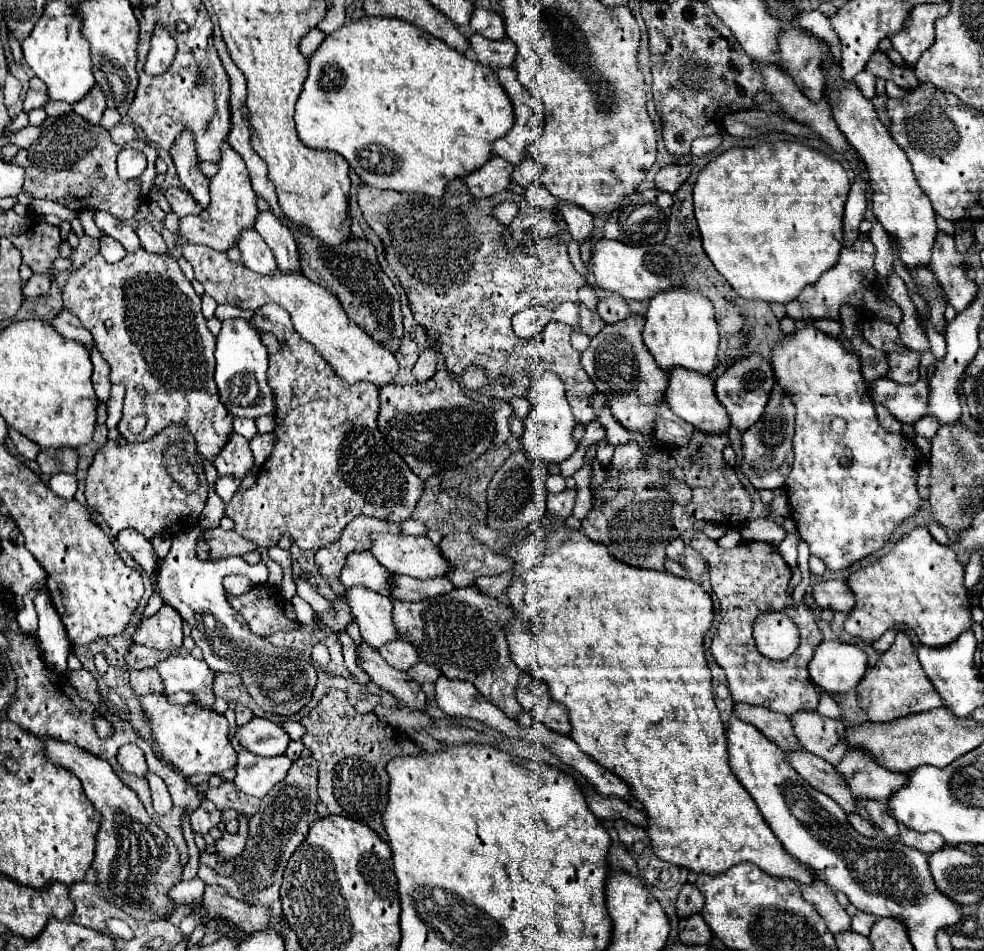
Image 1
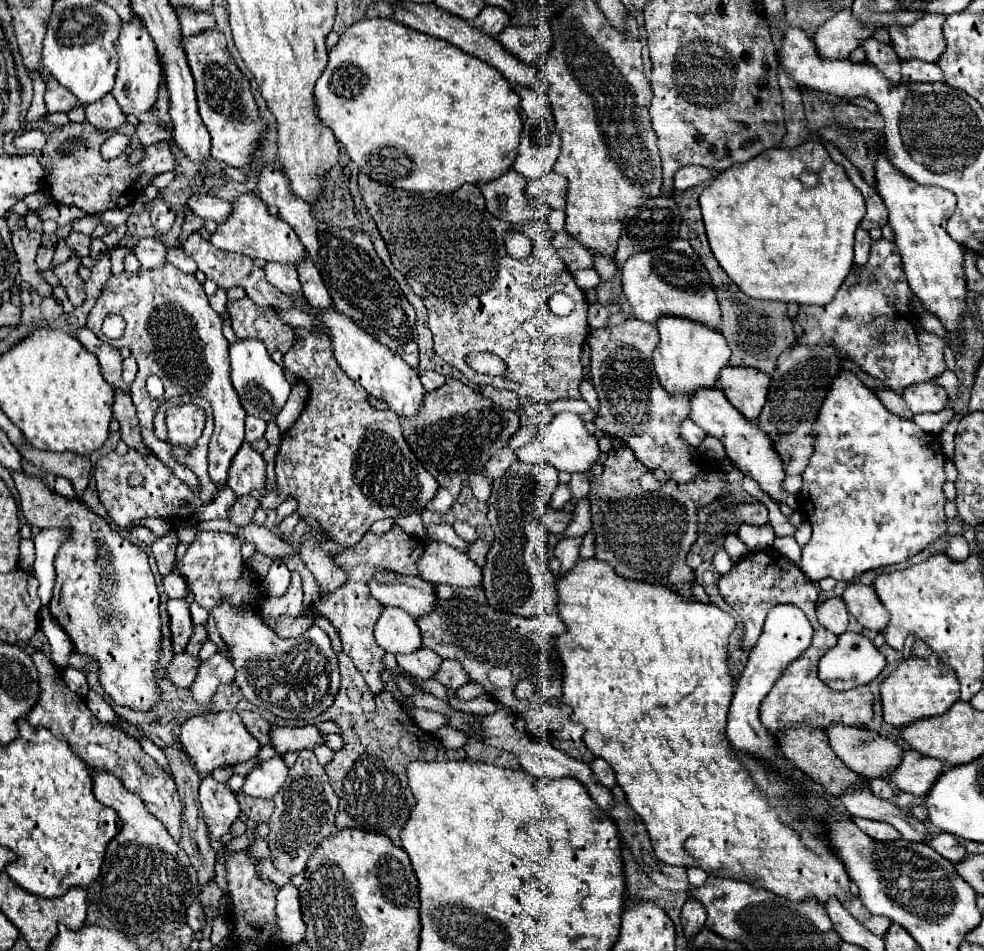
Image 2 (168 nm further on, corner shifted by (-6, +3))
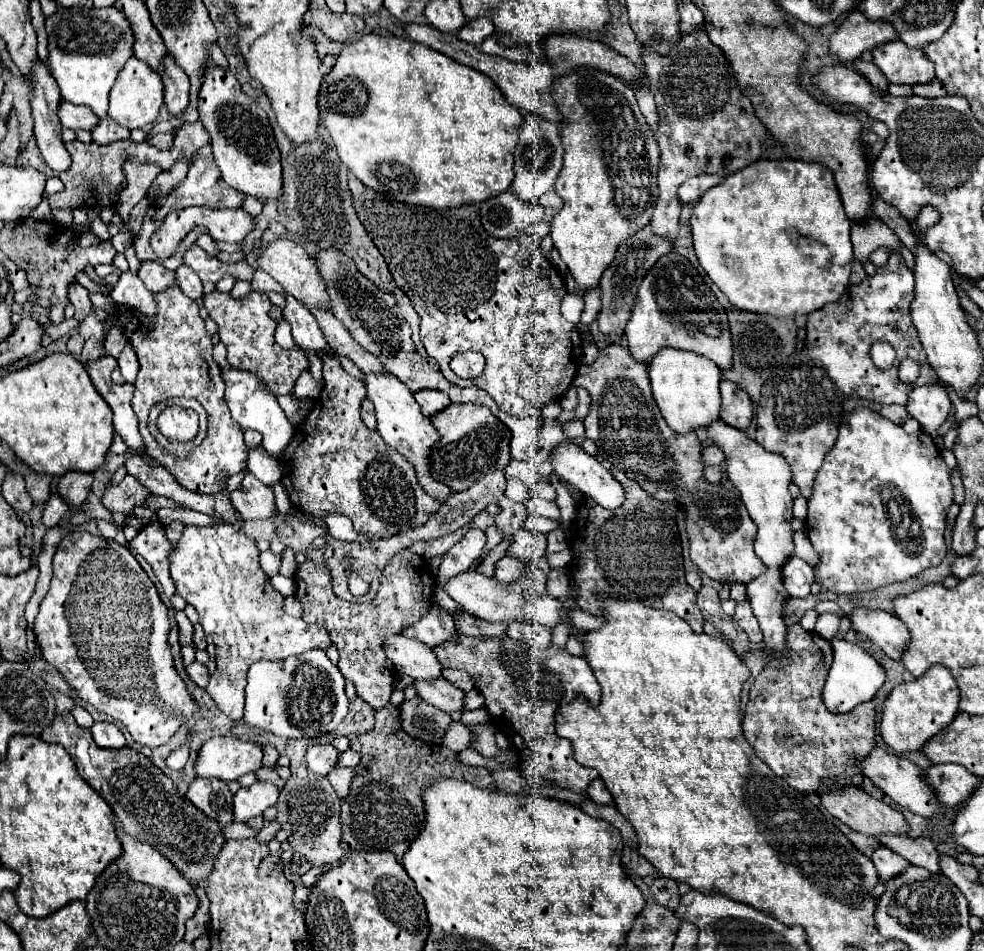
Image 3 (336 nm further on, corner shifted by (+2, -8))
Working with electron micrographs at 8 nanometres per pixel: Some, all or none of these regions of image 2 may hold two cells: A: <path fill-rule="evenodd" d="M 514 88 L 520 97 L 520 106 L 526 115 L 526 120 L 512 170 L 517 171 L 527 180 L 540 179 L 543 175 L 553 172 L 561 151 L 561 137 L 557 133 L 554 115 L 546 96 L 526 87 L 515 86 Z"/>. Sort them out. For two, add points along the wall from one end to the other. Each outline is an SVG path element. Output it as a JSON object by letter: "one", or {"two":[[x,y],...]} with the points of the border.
{"A":"one"}

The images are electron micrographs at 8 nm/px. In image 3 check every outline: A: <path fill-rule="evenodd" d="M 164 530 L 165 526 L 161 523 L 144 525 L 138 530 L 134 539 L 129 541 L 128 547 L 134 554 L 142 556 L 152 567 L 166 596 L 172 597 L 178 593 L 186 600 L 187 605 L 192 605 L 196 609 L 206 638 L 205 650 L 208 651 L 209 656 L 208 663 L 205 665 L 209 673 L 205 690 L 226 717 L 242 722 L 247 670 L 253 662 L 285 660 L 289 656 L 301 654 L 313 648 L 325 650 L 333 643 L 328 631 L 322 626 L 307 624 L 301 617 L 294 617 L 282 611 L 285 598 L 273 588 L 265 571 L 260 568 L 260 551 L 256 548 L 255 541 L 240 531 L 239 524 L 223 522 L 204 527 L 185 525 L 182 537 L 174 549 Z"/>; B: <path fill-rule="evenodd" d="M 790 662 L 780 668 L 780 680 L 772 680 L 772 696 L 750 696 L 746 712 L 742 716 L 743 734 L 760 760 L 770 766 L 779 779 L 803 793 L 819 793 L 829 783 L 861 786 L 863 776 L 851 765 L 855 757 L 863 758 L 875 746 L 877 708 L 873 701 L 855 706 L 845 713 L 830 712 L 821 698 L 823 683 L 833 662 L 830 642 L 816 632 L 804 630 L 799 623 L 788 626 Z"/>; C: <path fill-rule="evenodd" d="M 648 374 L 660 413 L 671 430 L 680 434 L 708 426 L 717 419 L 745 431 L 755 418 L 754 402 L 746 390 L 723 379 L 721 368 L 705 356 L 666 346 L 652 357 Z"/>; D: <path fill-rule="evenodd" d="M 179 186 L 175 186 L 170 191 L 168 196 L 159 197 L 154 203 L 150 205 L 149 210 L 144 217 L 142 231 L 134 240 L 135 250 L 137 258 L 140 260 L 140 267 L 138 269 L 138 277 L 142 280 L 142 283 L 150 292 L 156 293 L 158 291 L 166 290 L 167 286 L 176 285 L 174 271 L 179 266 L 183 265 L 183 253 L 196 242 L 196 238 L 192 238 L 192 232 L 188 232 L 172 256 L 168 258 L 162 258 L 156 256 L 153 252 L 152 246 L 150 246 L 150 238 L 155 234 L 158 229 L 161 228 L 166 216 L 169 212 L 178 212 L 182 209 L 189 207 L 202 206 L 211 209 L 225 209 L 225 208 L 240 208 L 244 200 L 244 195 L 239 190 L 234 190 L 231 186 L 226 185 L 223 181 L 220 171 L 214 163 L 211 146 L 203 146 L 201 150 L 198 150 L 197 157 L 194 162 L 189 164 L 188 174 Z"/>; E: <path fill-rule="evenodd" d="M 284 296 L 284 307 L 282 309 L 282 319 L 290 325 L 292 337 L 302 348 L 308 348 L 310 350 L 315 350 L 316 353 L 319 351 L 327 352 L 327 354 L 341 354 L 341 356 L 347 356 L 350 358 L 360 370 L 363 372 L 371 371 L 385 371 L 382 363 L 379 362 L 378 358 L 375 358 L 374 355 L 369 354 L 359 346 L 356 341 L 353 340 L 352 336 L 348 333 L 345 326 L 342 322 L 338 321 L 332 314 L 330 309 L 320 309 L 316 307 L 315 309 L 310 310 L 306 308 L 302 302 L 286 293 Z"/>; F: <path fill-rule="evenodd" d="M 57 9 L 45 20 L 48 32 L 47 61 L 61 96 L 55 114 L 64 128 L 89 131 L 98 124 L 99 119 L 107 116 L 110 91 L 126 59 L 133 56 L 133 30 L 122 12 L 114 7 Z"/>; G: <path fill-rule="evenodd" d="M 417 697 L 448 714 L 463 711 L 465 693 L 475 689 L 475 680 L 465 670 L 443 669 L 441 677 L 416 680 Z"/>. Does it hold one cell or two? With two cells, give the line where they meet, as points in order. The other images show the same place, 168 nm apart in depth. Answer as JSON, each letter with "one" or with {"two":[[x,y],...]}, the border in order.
{"A":{"two":[[173,549],[169,554],[168,569],[176,592]]},"B":"one","C":{"two":[[722,378],[718,384],[720,394],[719,418]]},"D":{"two":[[140,263],[153,259],[173,271]]},"E":{"two":[[310,310],[320,328],[322,336],[333,352]]},"F":{"two":[[61,99],[74,104],[85,105],[99,118]]},"G":{"two":[[441,677],[443,676],[464,693]]}}

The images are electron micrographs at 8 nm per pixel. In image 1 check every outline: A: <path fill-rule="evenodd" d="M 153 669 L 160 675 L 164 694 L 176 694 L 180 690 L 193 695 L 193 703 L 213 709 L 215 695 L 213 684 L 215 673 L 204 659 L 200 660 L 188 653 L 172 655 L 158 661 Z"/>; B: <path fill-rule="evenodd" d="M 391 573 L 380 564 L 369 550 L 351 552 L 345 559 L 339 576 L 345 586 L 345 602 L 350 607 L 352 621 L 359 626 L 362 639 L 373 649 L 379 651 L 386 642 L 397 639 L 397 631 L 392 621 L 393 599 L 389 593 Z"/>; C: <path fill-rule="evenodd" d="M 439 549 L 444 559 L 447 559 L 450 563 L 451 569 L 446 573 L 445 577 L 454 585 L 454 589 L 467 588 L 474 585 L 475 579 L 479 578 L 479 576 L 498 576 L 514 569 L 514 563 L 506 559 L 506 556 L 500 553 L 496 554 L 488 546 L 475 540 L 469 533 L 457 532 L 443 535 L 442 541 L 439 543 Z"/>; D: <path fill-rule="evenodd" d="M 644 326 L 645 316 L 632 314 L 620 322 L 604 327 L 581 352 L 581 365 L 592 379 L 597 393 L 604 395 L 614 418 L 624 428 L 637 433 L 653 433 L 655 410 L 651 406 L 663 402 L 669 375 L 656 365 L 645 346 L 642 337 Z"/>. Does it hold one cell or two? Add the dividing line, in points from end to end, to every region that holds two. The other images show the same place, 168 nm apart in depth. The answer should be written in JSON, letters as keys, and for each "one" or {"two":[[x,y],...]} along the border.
{"A":"one","B":{"two":[[345,588],[357,584],[363,585],[390,597]]},"C":"one","D":"one"}

